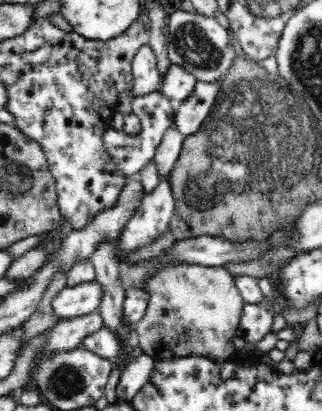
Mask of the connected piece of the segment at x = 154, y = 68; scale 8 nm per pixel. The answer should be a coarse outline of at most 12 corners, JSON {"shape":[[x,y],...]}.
{"shape":[[150,45],[131,61],[136,95],[161,89],[160,70]]}

